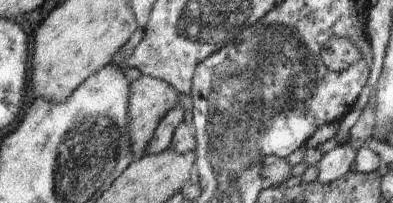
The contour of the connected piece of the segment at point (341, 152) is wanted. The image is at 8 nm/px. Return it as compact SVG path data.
M346 144L339 145L321 155L321 159L317 161L317 179L319 183L331 183L340 179L345 173L352 170L354 165L355 151L351 150Z

